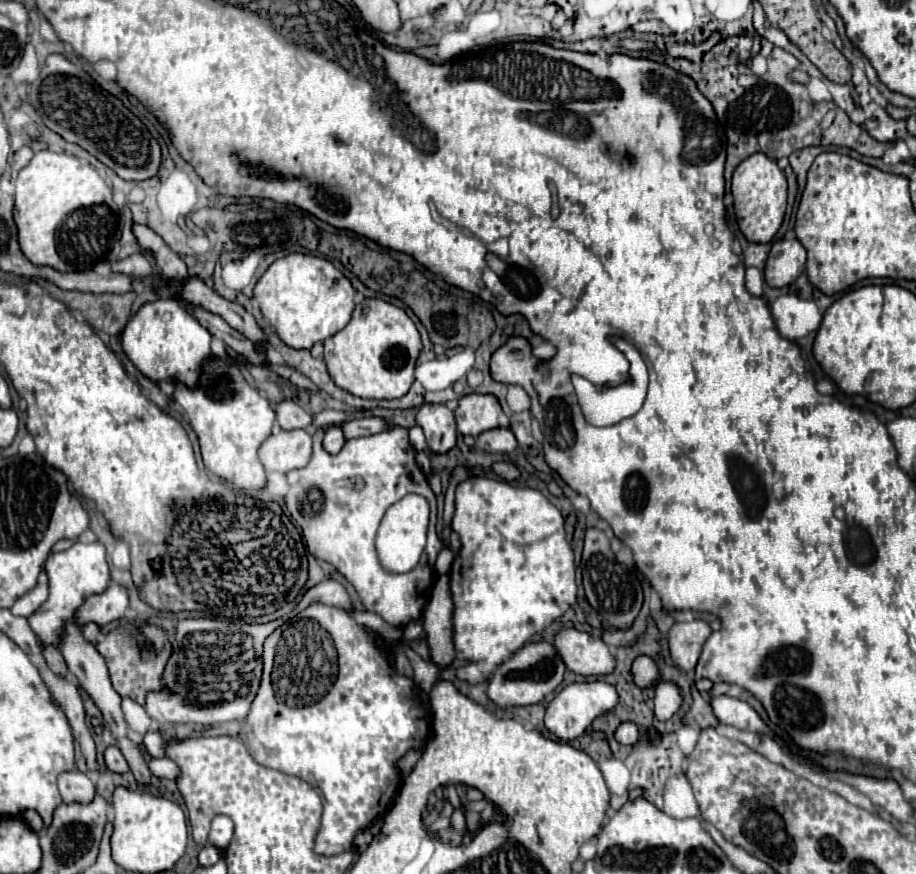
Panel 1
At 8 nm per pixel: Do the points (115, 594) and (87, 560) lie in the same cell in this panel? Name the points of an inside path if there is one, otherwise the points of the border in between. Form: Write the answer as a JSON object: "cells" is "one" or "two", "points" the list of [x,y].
{"cells":"two","points":[[74,622],[74,613],[86,600],[86,597],[103,593],[111,582]]}

